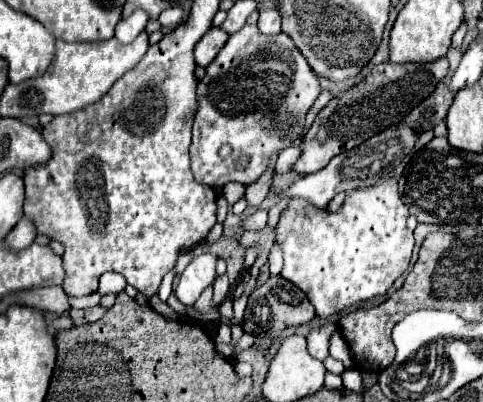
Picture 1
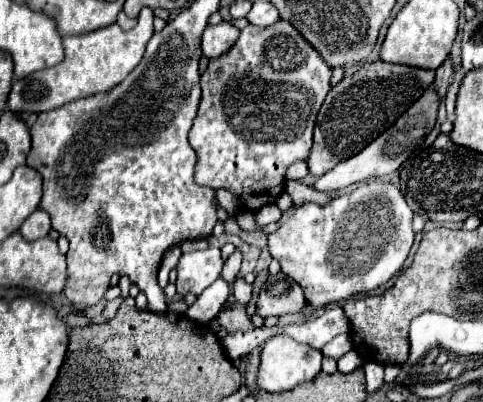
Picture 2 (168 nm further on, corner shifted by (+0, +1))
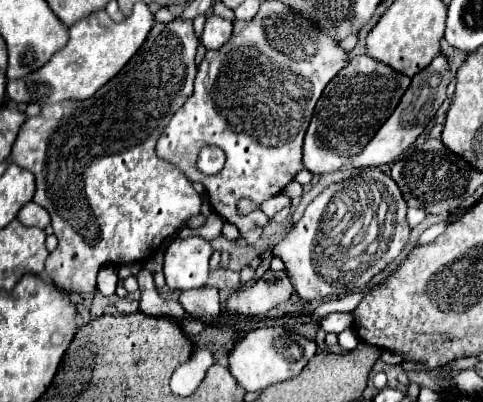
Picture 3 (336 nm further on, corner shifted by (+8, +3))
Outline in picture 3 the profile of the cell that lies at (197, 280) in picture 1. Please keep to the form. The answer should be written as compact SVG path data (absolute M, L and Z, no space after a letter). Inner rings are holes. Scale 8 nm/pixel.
M200 237L174 239L164 255L166 285L176 291L202 289L208 281L208 259L212 251L210 243Z

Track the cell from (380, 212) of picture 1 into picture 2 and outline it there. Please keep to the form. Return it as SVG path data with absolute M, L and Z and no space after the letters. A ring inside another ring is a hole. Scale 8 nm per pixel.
M370 181L328 205L304 203L268 237L268 249L280 261L282 273L304 287L306 301L320 309L358 293L368 293L390 281L404 265L414 243L412 209L392 183Z

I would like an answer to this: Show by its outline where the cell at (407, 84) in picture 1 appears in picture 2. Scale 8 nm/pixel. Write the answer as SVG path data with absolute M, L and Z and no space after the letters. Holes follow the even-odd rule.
M386 61L364 63L356 73L346 75L334 85L318 113L314 127L314 145L308 157L308 169L320 177L336 163L360 153L368 143L382 135L396 119L422 95L434 81L434 71L416 69L406 65L392 65Z

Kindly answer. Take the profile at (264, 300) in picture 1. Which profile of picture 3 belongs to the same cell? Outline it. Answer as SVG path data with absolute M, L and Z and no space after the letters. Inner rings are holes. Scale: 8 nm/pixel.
M268 269L256 285L252 285L250 289L232 293L230 299L226 301L226 309L228 313L234 313L234 315L260 317L260 315L266 315L270 309L278 307L280 303L286 303L292 293L294 289L286 273Z

